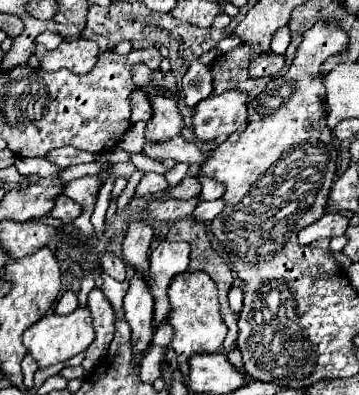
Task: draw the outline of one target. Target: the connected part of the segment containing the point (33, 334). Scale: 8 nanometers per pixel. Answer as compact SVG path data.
M78 307L70 315L54 315L54 313L44 315L38 323L34 323L30 329L24 331L24 347L38 363L38 369L44 369L44 367L62 363L62 361L86 351L88 345L94 341L94 337L96 335L94 335L90 311Z

